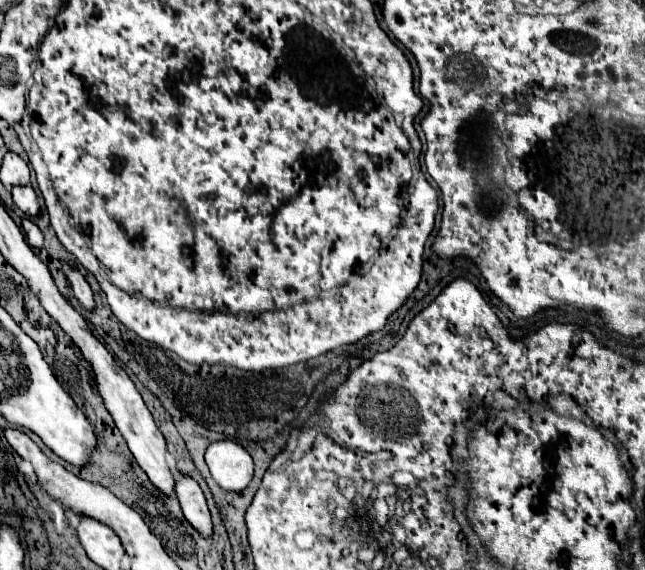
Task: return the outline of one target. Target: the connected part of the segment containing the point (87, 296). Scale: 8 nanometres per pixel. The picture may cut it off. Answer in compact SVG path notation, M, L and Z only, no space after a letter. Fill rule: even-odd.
M68 266L68 268L66 268L66 280L68 280L68 286L72 288L74 296L78 298L78 302L80 302L84 308L92 310L92 308L94 308L94 296L92 296L90 284L88 284L86 278L82 276L82 272L76 270L76 268L72 268L72 266Z

